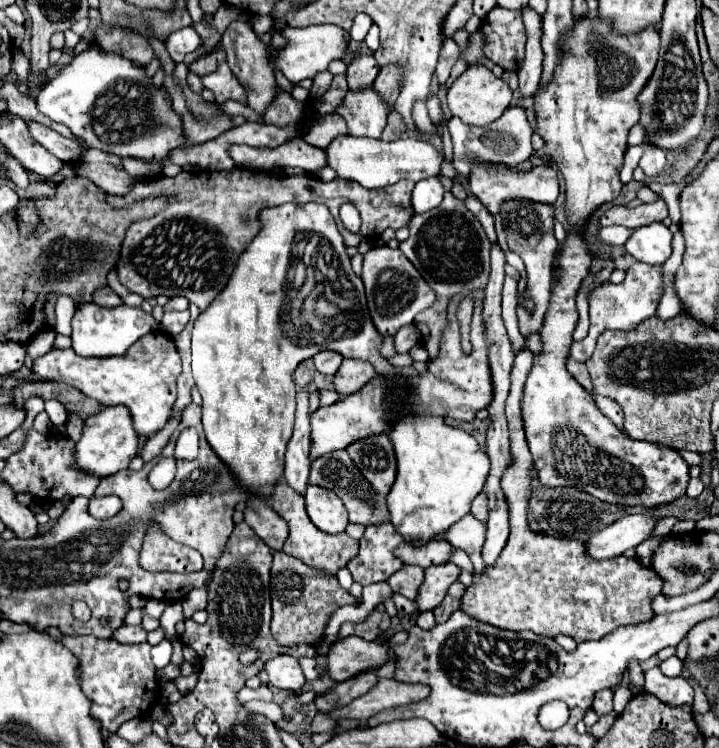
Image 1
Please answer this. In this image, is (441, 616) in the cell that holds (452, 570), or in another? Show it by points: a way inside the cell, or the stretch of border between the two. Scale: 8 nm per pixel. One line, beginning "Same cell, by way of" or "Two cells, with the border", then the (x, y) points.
Two cells, with the border (434, 610), (438, 606), (440, 606), (442, 600), (444, 600), (444, 598), (446, 597), (446, 594), (448, 593), (450, 586), (454, 585), (458, 581)

